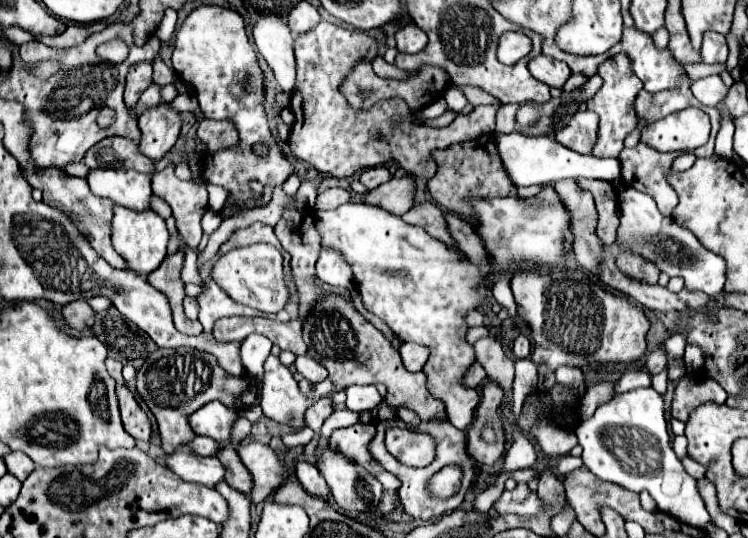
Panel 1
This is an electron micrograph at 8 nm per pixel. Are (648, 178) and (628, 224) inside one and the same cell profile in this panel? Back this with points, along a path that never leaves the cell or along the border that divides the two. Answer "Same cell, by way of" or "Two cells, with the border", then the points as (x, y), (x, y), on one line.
Two cells, with the border (625, 187), (637, 189), (637, 191), (642, 191), (643, 193), (650, 195), (655, 200), (657, 209), (659, 209), (659, 211), (663, 215), (671, 216)

